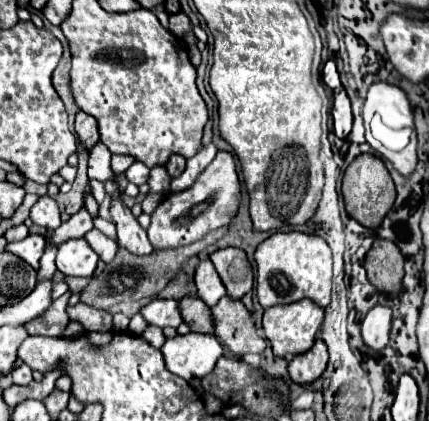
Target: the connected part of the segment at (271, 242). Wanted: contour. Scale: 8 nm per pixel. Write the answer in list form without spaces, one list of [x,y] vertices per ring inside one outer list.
[[[287,232],[273,234],[259,244],[255,252],[257,262],[257,300],[263,308],[293,304],[297,300],[309,298],[321,308],[331,300],[331,248],[321,236]]]

